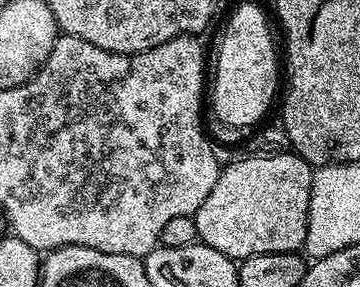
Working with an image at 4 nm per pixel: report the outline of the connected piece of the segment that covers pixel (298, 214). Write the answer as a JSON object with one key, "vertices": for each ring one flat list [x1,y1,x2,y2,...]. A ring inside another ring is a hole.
{"vertices":[[291,150,275,153,273,156,246,156,245,160,237,158,232,164,221,167,218,182,214,182,214,190,210,190,210,194,206,194,206,202,198,206,194,219,199,243,210,246,218,250,218,254,226,254,237,262,254,254,300,252,308,229,313,165,306,163]]}

